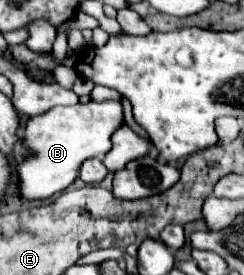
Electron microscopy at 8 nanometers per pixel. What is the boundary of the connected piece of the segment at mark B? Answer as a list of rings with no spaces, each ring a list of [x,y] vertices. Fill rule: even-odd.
[[[89,101],[77,103],[73,107],[53,107],[51,111],[31,117],[25,125],[23,137],[23,155],[19,157],[19,181],[21,181],[21,195],[25,199],[43,199],[67,189],[79,175],[79,165],[93,157],[103,157],[111,149],[111,135],[123,125],[123,107],[121,101]]]

